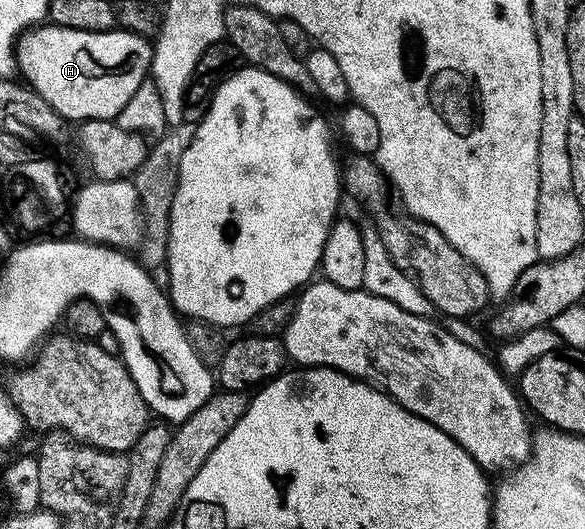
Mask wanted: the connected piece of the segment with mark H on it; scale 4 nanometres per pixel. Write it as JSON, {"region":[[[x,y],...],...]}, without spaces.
{"region":[[[48,22],[43,26],[37,26],[24,33],[20,37],[16,45],[16,66],[19,75],[24,75],[23,79],[30,85],[32,91],[40,95],[58,115],[64,117],[65,121],[83,122],[86,120],[110,120],[115,121],[116,115],[122,110],[122,106],[126,106],[126,102],[130,102],[130,98],[134,94],[134,90],[138,90],[138,86],[146,83],[150,76],[150,69],[152,66],[152,53],[154,51],[153,45],[150,46],[149,41],[145,37],[134,34],[133,32],[125,32],[123,30],[113,30],[110,32],[87,32],[86,30],[70,30],[63,28],[57,24]]]}

